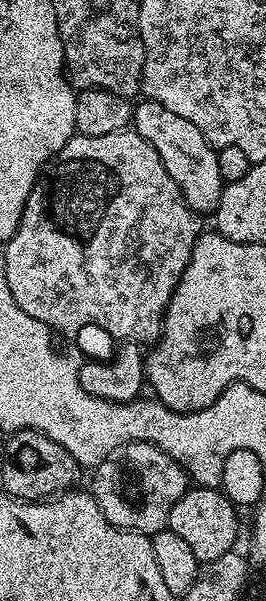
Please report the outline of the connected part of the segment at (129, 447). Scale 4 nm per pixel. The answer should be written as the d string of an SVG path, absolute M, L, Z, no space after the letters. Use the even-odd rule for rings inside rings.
M126 442L121 448L109 452L101 464L94 467L91 478L90 493L95 495L97 504L101 512L113 526L118 526L120 530L134 530L137 534L148 536L155 534L159 530L167 529L169 512L173 504L177 504L179 497L189 489L189 479L186 470L163 450L158 450L149 442Z

